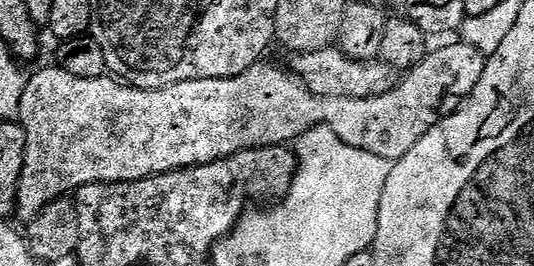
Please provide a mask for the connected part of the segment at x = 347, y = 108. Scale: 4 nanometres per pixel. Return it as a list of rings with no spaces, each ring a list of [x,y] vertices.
[[[465,43],[458,45],[446,45],[443,49],[431,48],[427,52],[425,59],[419,63],[415,69],[409,70],[399,80],[398,85],[388,91],[388,95],[380,95],[372,99],[324,99],[312,95],[312,91],[308,91],[304,87],[304,83],[300,78],[294,76],[293,73],[285,68],[277,69],[274,65],[266,65],[267,63],[259,63],[253,65],[248,71],[244,71],[235,77],[228,79],[200,79],[199,81],[185,81],[184,83],[176,83],[169,85],[167,89],[136,89],[132,85],[127,85],[121,80],[115,79],[113,76],[97,77],[96,79],[76,79],[76,75],[68,75],[68,71],[51,67],[51,69],[42,69],[35,77],[31,76],[24,87],[24,95],[20,99],[20,107],[16,114],[17,120],[20,122],[22,129],[26,132],[26,154],[24,155],[24,163],[22,164],[22,174],[18,180],[18,199],[16,202],[16,217],[22,220],[22,223],[29,223],[34,220],[38,214],[44,211],[46,205],[51,205],[53,201],[65,198],[67,195],[73,194],[80,187],[84,187],[90,183],[100,183],[101,181],[139,181],[145,177],[155,177],[161,173],[171,173],[177,169],[191,169],[193,165],[207,165],[213,161],[218,161],[221,157],[231,157],[245,149],[259,149],[265,145],[285,145],[297,142],[298,138],[304,136],[309,129],[316,125],[326,125],[332,132],[336,134],[344,143],[348,143],[348,147],[356,147],[360,151],[368,151],[372,155],[380,155],[380,159],[388,162],[399,161],[404,155],[408,155],[408,151],[412,151],[412,147],[416,147],[416,143],[426,134],[434,125],[438,124],[447,113],[458,108],[463,101],[469,98],[473,93],[476,83],[480,79],[480,75],[484,71],[487,58],[476,49]]]

